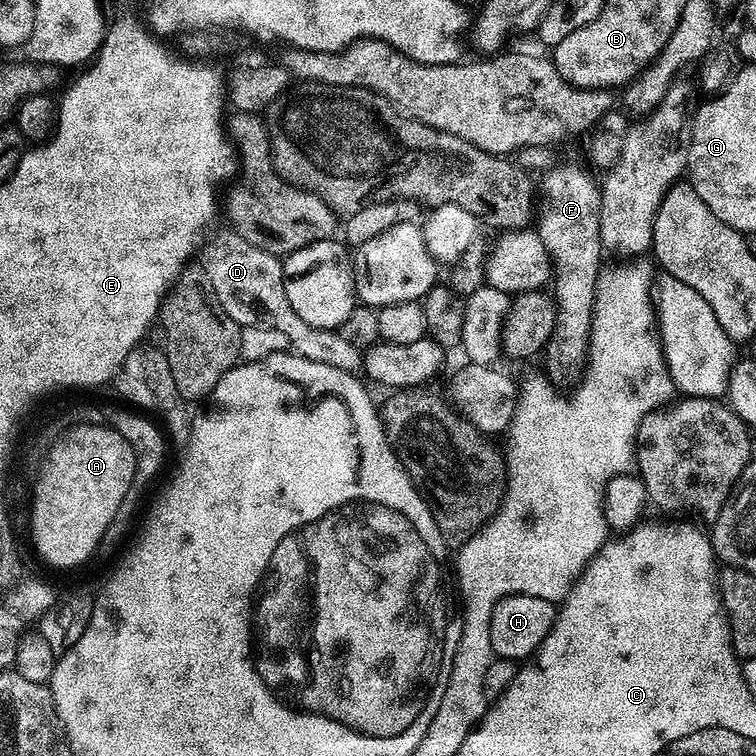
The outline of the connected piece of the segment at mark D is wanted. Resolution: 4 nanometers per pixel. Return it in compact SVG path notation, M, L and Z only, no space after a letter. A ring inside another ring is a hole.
M231 230L210 236L199 249L198 263L206 270L206 278L210 278L212 293L218 298L222 310L226 310L226 314L230 314L236 324L280 330L289 338L289 349L296 355L310 358L310 362L322 362L322 366L334 366L334 370L353 374L361 371L361 349L346 342L337 329L310 326L310 322L294 314L294 306L290 306L290 298L286 298L284 293L284 265L281 257L246 242L246 238Z

